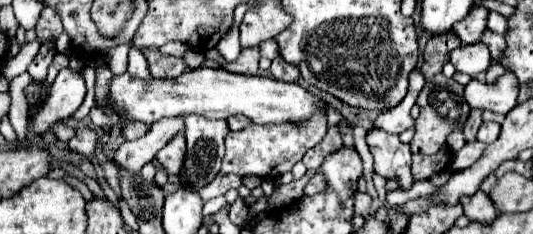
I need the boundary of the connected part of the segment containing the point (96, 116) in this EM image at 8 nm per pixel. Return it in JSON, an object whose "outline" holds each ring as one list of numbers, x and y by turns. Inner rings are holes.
{"outline":[[92,108,88,114,91,122,99,127,104,128,105,126,113,127,117,124,120,117,114,114,112,117,106,116,99,108]]}

